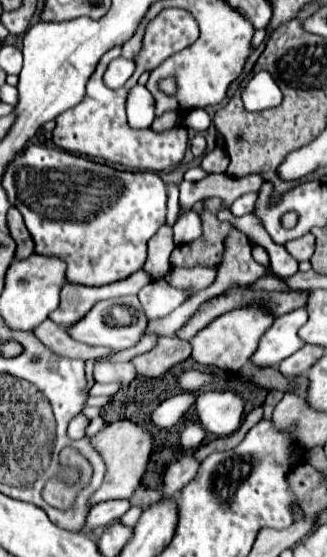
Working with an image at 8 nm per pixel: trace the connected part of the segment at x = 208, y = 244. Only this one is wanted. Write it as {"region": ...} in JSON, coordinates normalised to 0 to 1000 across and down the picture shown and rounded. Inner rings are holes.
{"region":[[[630,357],[624,379],[612,382],[618,422],[581,436],[544,440],[526,451],[520,476],[526,479],[667,479],[685,458],[685,433],[709,404],[697,397],[667,397],[654,390],[661,379],[691,375],[673,357]]]}

